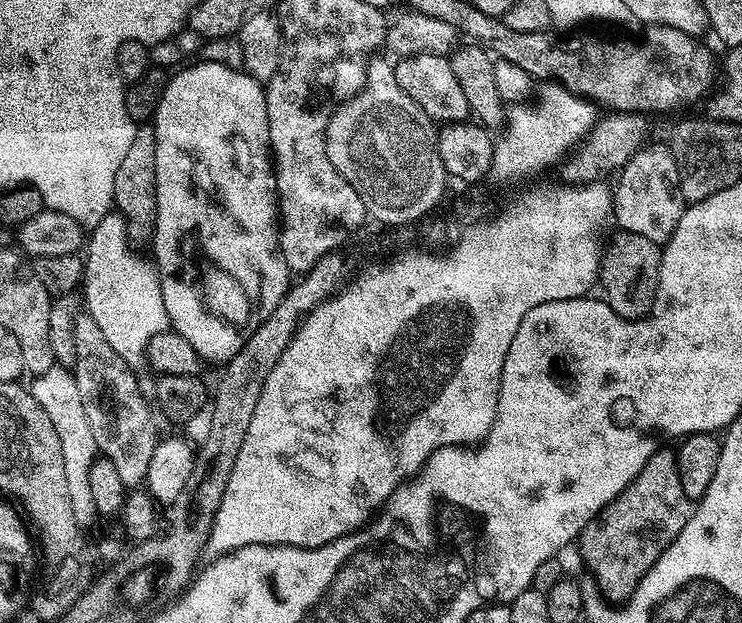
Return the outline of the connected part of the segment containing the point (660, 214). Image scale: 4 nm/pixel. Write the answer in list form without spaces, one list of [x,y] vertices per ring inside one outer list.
[[[645,143],[625,162],[615,177],[612,192],[612,216],[615,227],[633,234],[642,234],[661,246],[676,233],[680,219],[686,214],[686,201],[680,185],[680,171],[671,147],[667,143]]]

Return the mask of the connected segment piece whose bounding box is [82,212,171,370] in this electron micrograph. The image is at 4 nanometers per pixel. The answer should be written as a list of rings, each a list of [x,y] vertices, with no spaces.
[[[108,213],[96,224],[86,244],[84,282],[82,293],[86,300],[86,312],[104,321],[108,342],[125,362],[134,370],[145,365],[146,353],[150,341],[158,334],[169,331],[171,324],[163,301],[159,275],[148,263],[142,262],[129,250],[130,241],[127,235],[127,224],[119,213]]]

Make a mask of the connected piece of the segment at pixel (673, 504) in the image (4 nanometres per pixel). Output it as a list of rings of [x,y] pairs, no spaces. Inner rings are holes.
[[[661,446],[652,455],[650,462],[642,466],[638,478],[622,490],[606,505],[599,514],[583,530],[578,537],[580,544],[580,556],[588,563],[588,568],[592,571],[592,576],[596,579],[596,584],[601,588],[603,599],[609,605],[620,606],[632,597],[634,590],[638,590],[638,582],[654,566],[654,562],[662,559],[668,547],[682,534],[682,530],[687,528],[689,520],[694,516],[693,501],[682,490],[682,481],[678,479],[678,468],[676,466],[676,453],[671,447]]]

